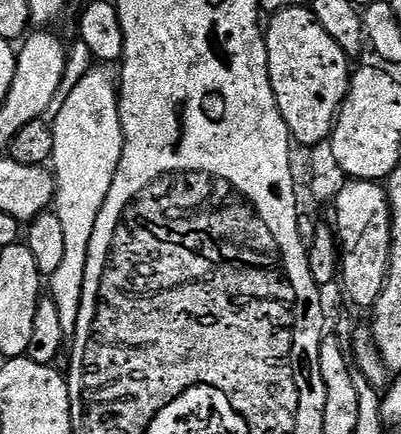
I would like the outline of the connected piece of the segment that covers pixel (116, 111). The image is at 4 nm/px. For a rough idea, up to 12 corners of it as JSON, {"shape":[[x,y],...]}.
{"shape":[[93,67],[51,124],[65,253],[46,289],[77,336],[86,255],[124,150],[118,77]]}

